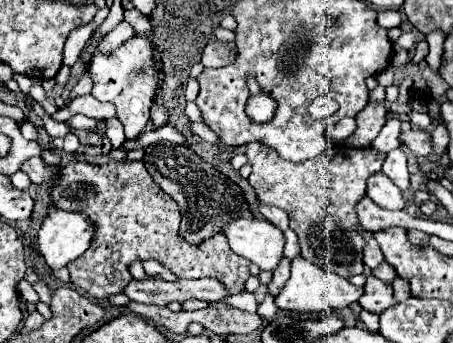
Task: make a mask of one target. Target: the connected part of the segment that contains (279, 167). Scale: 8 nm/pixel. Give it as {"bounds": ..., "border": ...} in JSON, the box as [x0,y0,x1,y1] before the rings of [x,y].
{"bounds":[246,143,386,279],"border":[[[250,143],[246,155],[252,165],[248,177],[250,185],[264,205],[274,205],[288,213],[290,229],[300,239],[302,257],[310,263],[326,263],[324,267],[328,271],[346,279],[362,273],[364,237],[354,205],[366,195],[366,179],[382,169],[386,155],[372,147],[354,149],[346,145],[330,145],[314,159],[292,163],[264,143]]]}

